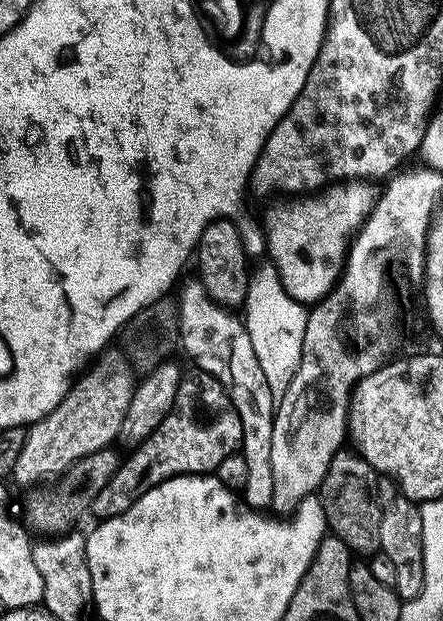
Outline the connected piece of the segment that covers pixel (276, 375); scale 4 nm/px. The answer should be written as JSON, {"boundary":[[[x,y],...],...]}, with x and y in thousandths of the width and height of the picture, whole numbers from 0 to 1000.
{"boundary":[[[609,420],[594,425],[564,444],[549,490],[549,515],[589,597],[598,602],[598,617],[607,617],[607,630],[628,643],[652,630],[652,617],[661,617],[661,604],[677,589],[679,552],[698,501],[682,486],[650,475],[621,427]]]}

